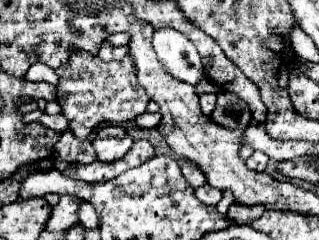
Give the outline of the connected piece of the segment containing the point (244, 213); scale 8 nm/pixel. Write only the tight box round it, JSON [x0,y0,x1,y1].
[228,200,264,224]

